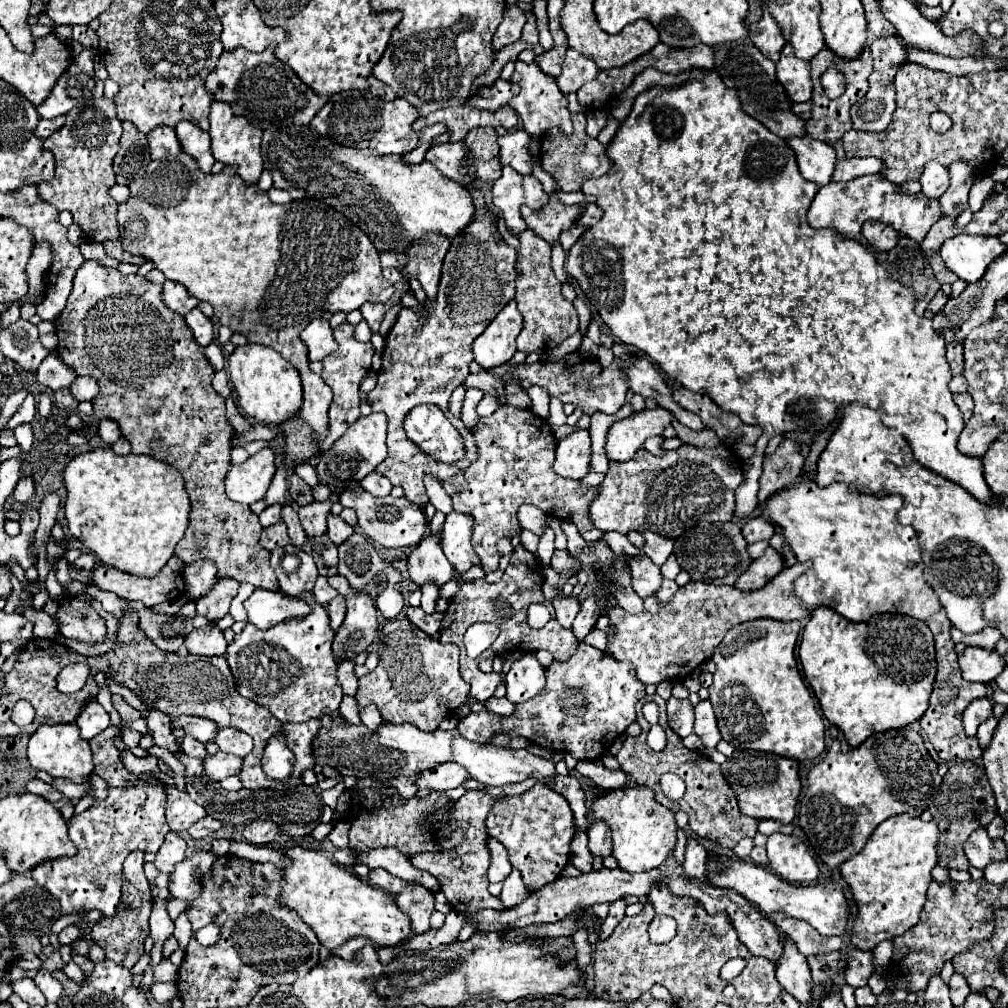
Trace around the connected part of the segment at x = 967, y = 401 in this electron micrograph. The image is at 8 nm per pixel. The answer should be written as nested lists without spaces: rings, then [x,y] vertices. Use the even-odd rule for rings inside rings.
[[[961,393],[961,395],[953,395],[953,399],[955,399],[955,405],[961,409],[963,419],[969,421],[969,417],[973,415],[973,399],[971,399],[971,395],[969,393]]]

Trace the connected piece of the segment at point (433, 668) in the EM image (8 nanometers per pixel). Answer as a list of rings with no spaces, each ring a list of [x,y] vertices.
[[[397,617],[383,627],[379,657],[377,669],[359,679],[359,691],[355,695],[359,709],[373,703],[383,719],[411,723],[421,731],[435,731],[447,715],[461,703],[467,703],[469,685],[459,673],[459,647],[431,639],[405,617]]]

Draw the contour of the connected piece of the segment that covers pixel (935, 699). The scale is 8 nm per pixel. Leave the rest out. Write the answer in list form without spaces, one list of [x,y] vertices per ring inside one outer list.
[[[937,611],[933,617],[929,617],[927,621],[929,629],[935,635],[935,651],[937,651],[937,677],[935,677],[935,685],[933,685],[933,693],[931,693],[931,701],[929,701],[929,709],[925,711],[925,715],[919,719],[923,733],[929,737],[931,745],[935,747],[937,755],[945,761],[945,763],[961,763],[961,761],[975,761],[983,755],[981,747],[977,747],[977,739],[975,737],[967,737],[963,731],[963,711],[967,709],[967,705],[973,699],[981,699],[987,695],[987,687],[981,683],[967,683],[965,679],[961,679],[959,673],[959,665],[957,665],[957,653],[955,653],[955,643],[951,641],[949,635],[949,619],[945,615],[945,611]]]

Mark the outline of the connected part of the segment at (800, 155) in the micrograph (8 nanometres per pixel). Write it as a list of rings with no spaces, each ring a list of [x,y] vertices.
[[[809,135],[803,137],[789,137],[787,145],[795,151],[799,171],[805,179],[815,181],[817,185],[825,185],[831,181],[831,173],[835,167],[835,149],[827,143],[821,143],[817,139],[809,139]]]

